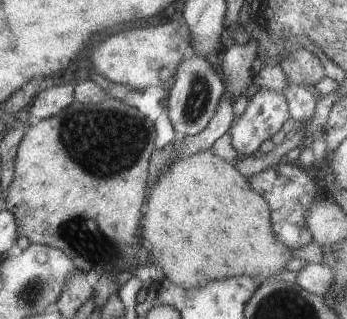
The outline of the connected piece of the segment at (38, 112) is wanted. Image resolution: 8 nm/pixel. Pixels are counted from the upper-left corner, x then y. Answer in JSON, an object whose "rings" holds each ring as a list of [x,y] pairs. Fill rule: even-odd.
{"rings":[[[49,84],[44,88],[33,101],[30,114],[37,119],[49,119],[69,107],[73,103],[73,87],[71,85],[61,85],[54,87]]]}

